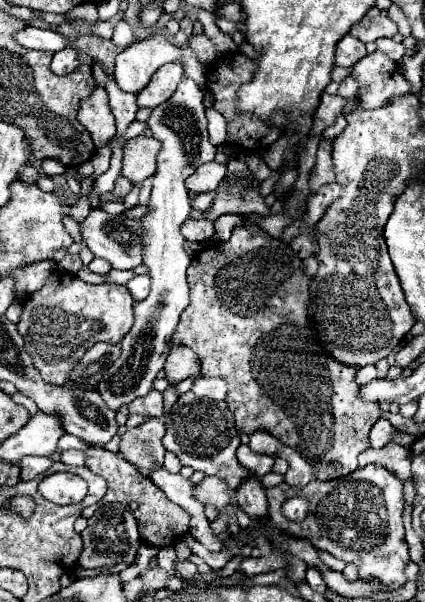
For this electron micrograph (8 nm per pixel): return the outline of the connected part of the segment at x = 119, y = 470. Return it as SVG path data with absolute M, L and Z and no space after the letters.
M90 445L90 449L86 449L86 467L92 473L106 479L108 493L104 495L104 499L100 503L96 503L92 507L84 507L82 509L84 517L92 517L92 513L104 503L120 501L120 503L126 503L126 505L134 505L134 515L136 515L136 521L138 521L142 541L146 541L146 543L162 543L162 541L174 543L174 539L186 535L190 515L182 507L178 507L176 503L172 503L150 479L144 479L144 475L140 475L140 471L136 471L136 467L132 463L128 463L126 459L122 459L116 453L110 453L102 447Z

